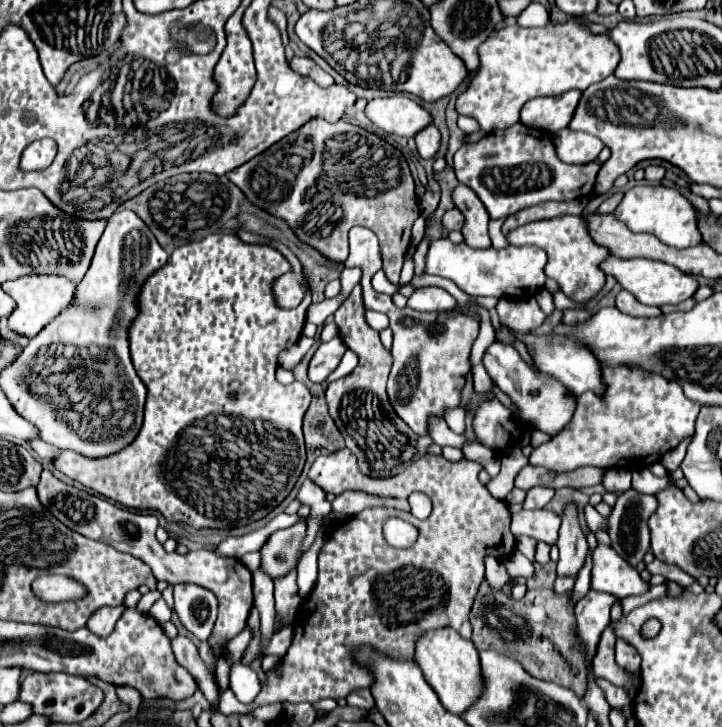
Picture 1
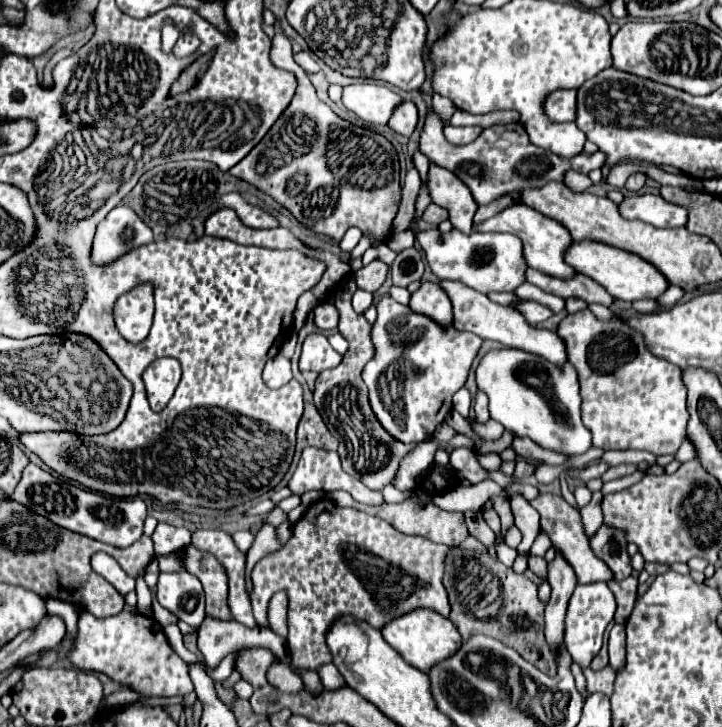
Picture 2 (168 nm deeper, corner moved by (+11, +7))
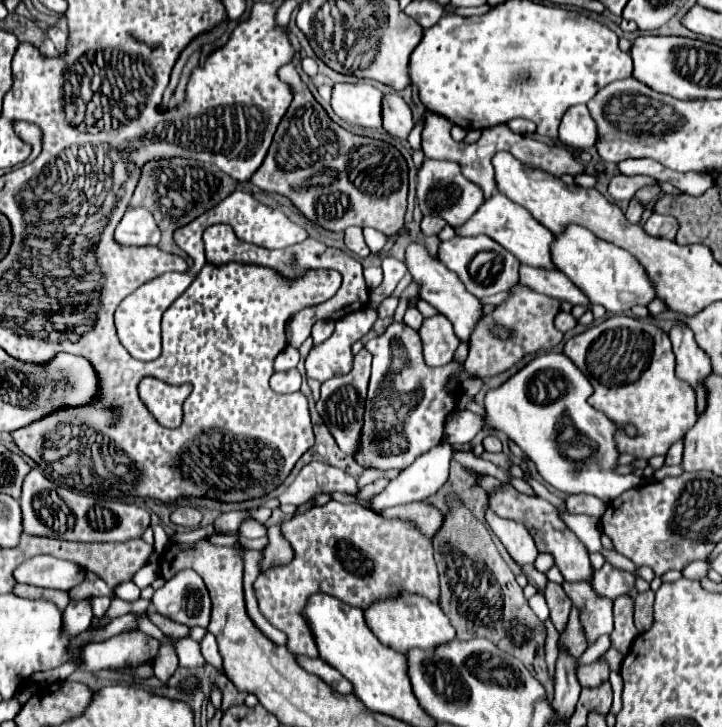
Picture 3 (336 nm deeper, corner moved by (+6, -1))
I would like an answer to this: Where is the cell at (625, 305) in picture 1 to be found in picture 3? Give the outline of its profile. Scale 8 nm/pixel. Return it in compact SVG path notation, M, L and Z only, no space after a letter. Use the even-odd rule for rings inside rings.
M520 266L520 282L524 286L530 286L532 290L538 290L542 294L550 294L554 298L572 302L572 304L584 304L590 306L586 302L586 298L582 298L580 290L568 282L566 274L562 274L560 270L548 270L548 268L534 268L534 266Z

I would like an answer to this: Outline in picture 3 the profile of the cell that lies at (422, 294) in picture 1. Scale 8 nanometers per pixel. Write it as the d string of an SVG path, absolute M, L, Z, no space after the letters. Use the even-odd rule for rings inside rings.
M442 314L426 318L420 330L424 362L428 366L444 366L452 362L452 356L460 344L450 320Z

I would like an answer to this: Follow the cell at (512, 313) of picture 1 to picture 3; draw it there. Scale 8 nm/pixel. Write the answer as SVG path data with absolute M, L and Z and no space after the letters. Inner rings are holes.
M560 312L554 322L556 322L558 330L562 330L562 332L568 332L568 330L572 330L572 328L578 324L576 318L574 318L572 314L568 314L568 312Z

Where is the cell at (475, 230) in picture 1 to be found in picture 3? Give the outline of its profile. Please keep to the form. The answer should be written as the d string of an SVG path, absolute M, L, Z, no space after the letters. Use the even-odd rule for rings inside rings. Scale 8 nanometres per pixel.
M426 158L418 170L418 204L422 214L440 216L450 226L464 224L484 202L484 194L480 186L466 180L460 172L460 166L454 162L440 162Z

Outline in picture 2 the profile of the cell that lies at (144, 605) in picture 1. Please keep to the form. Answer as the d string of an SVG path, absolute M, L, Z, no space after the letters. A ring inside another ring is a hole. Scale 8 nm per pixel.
M151 588L152 594L152 607L153 618L157 620L158 624L164 628L170 624L177 624L178 618L174 614L170 613L167 609L163 608L157 600L155 600L155 590Z

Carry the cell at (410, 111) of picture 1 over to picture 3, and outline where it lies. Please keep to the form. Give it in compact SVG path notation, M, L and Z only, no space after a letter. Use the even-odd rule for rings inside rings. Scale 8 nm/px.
M334 84L332 110L348 124L380 128L382 126L382 92L372 84Z

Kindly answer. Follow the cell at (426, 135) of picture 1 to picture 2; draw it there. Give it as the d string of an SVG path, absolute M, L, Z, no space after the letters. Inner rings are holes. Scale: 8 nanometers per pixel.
M403 102L395 112L393 112L393 118L389 120L389 126L397 132L397 134L401 134L401 136L411 136L413 132L415 132L415 128L417 128L417 108L415 108L415 104L413 102Z

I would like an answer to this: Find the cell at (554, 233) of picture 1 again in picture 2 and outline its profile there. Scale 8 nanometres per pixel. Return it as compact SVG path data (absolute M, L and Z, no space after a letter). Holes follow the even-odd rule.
M515 202L513 206L505 208L497 216L485 220L483 224L477 226L477 230L479 232L509 232L509 234L519 236L523 240L523 246L525 246L527 266L533 270L539 270L539 272L555 276L555 278L565 278L565 280L569 280L569 278L573 278L573 274L577 274L573 268L569 268L563 262L563 254L573 244L569 230L565 226L561 226L559 222L555 222L553 218L543 216L541 212L533 210L531 206L525 206L523 202Z

